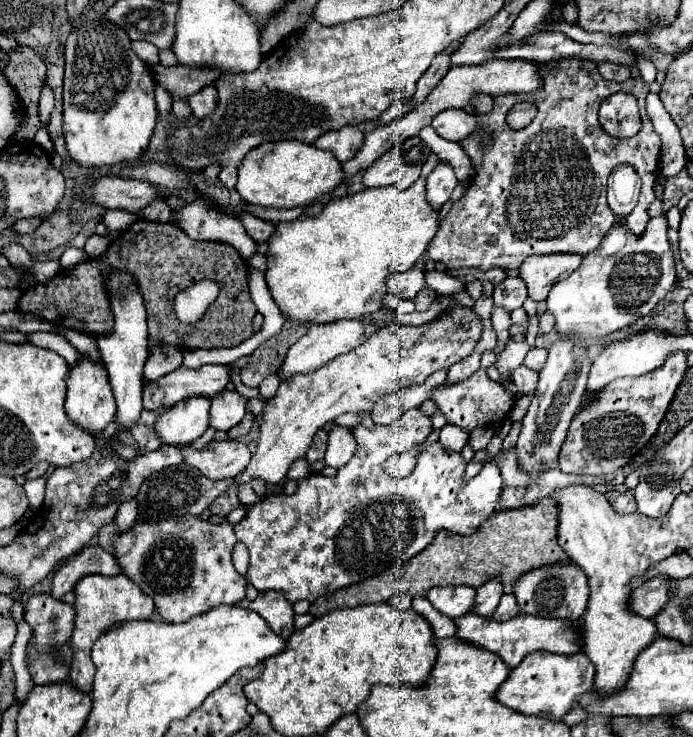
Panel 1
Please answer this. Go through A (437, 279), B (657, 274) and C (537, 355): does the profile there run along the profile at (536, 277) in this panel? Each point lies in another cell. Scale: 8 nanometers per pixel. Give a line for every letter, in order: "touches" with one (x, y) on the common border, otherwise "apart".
A: apart
B: touches (564, 278)
C: apart

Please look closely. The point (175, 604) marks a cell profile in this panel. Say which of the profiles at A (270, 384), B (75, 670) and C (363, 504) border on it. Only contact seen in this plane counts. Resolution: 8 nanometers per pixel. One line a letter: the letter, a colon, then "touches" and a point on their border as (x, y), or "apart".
A: apart
B: touches (140, 589)
C: touches (235, 533)

